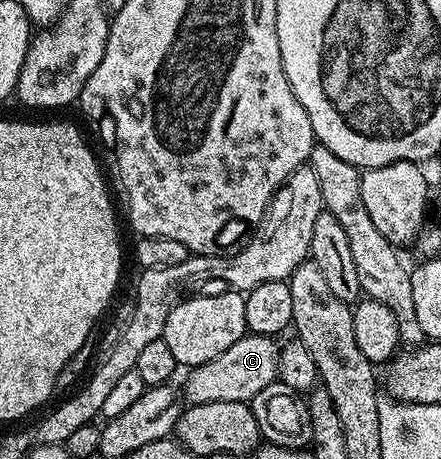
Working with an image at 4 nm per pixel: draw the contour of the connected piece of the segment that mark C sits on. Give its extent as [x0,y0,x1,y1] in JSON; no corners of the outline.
[181,332,279,404]

